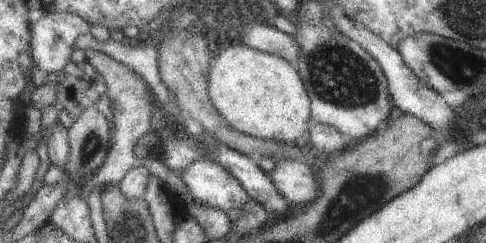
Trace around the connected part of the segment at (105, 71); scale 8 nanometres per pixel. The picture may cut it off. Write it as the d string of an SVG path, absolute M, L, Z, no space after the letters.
M84 50L85 60L88 61L104 79L106 90L105 94L109 100L110 112L112 112L112 124L114 124L114 132L111 134L108 152L101 162L100 166L92 175L92 186L104 188L107 184L117 184L117 182L130 170L137 166L143 166L143 159L136 158L132 149L140 136L152 131L152 92L148 84L142 80L132 68L128 68L126 64L112 60L109 56L102 52L94 52L94 50Z

